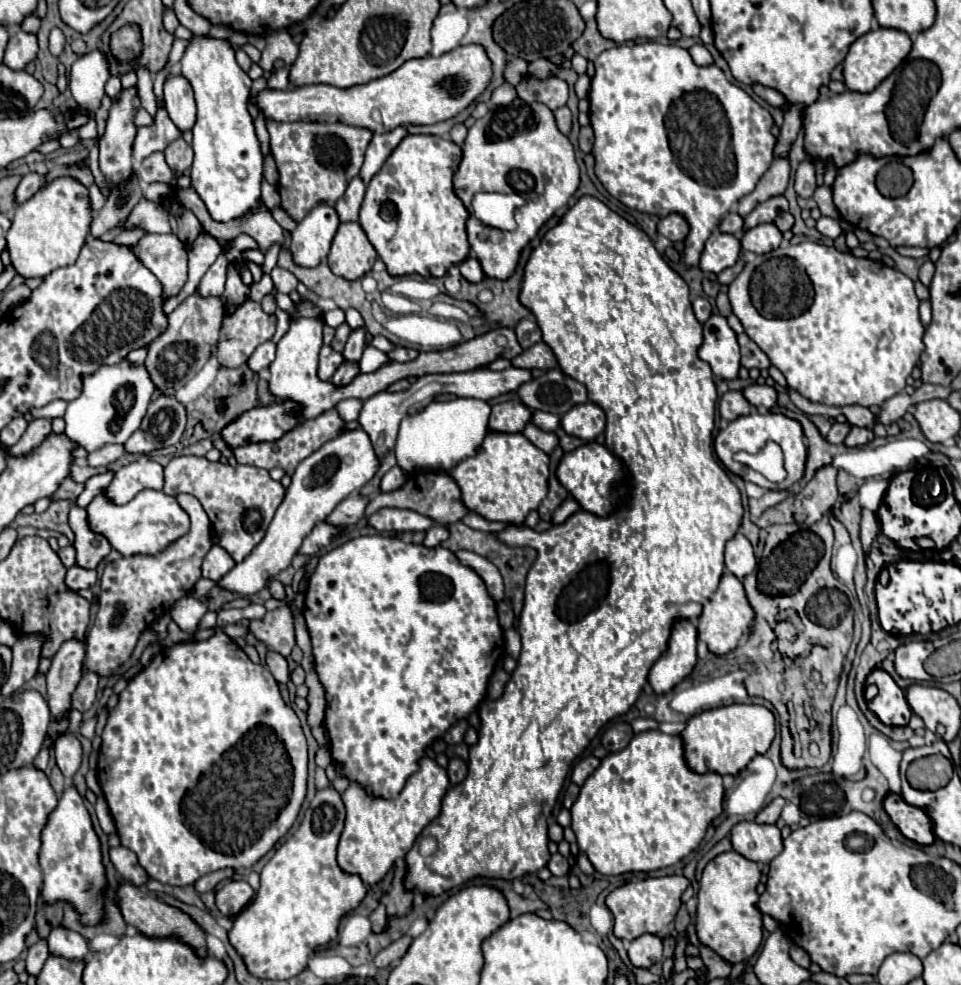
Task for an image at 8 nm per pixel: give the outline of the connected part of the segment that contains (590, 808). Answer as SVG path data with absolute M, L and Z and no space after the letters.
M645 731L645 733L637 733L623 751L607 755L601 761L601 765L595 769L595 773L585 781L577 801L571 807L571 817L573 817L571 827L573 827L575 835L577 835L577 843L579 843L581 853L591 861L595 871L599 871L603 875L621 875L621 873L633 873L633 871L645 871L647 873L647 871L657 871L657 869L675 865L685 855L689 855L701 843L701 839L705 837L707 827L711 825L711 821L717 815L721 815L721 811L723 811L723 797L725 797L725 789L723 789L723 783L721 783L721 775L717 775L717 773L699 775L699 773L693 773L687 767L687 763L683 759L683 741L681 741L679 735L665 735L661 731Z

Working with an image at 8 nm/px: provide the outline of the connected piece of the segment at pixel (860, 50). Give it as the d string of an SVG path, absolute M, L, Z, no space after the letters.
M875 29L865 33L863 37L859 37L843 63L843 77L845 77L845 85L851 91L859 91L859 93L869 93L873 91L911 51L911 39L907 33L899 31L899 29Z

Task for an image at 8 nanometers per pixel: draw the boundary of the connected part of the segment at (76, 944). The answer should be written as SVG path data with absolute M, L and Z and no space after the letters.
M55 927L51 935L47 937L49 953L55 957L63 957L69 961L85 961L89 957L89 945L87 941L65 927Z

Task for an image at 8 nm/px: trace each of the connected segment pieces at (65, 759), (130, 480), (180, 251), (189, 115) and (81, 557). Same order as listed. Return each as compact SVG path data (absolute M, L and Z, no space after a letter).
M63 735L55 741L55 755L57 755L57 765L61 769L61 773L65 775L65 779L69 781L79 765L81 765L81 743L75 735Z
M135 461L121 467L105 489L115 505L125 505L143 489L163 489L163 467L157 461Z
M145 235L135 247L141 263L163 283L163 291L167 297L177 295L187 281L187 249L175 235Z
M183 75L167 77L167 81L165 81L165 109L181 133L193 129L197 109L195 109L191 85Z
M73 505L69 513L69 525L75 533L73 545L77 549L77 565L95 569L103 561L103 557L111 553L109 541L87 525L87 509L79 509L77 505Z

